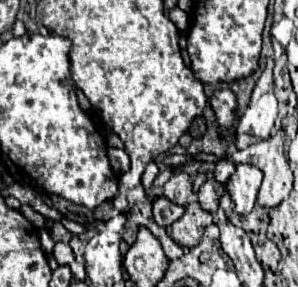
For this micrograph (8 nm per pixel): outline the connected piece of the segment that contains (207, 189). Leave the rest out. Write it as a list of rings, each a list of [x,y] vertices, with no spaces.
[[[206,180],[198,192],[198,202],[206,212],[216,212],[218,210],[218,202],[224,194],[224,186],[216,180]]]

